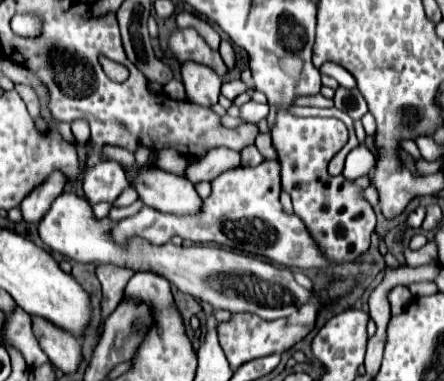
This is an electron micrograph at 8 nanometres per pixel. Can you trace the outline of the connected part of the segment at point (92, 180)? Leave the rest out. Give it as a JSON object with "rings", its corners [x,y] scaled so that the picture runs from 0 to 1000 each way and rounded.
{"rings":[[[234,423],[207,449],[189,454],[185,491],[203,538],[221,528],[252,533],[282,496],[288,496],[288,475],[279,444],[261,423]]]}

